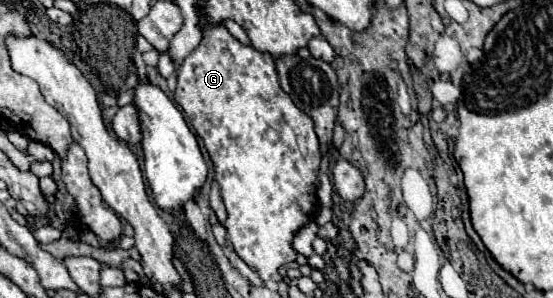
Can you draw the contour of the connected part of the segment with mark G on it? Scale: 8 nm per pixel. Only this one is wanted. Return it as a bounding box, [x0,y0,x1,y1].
[175,20,321,282]

